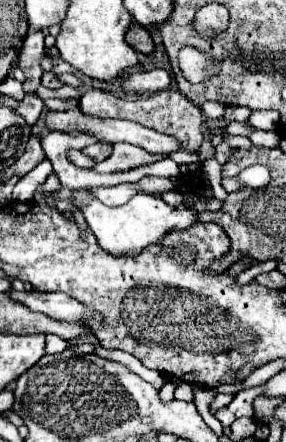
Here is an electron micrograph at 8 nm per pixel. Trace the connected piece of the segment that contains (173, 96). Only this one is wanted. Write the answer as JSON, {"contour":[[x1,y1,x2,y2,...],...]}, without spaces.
{"contour":[[92,89,92,91,86,91,82,97,80,97,80,103,78,103,80,111,88,117,108,117,108,119,130,119,130,121,136,121,144,127,150,127,154,131,160,131,160,133,166,133,166,135,174,135,182,141,182,147,184,149,190,149,190,151,198,151,198,147,202,145,204,141,204,133,202,133,202,111,198,105,194,105,192,101,188,101,182,93,178,91,158,91,150,97,142,97,142,99,120,99,108,91,100,91,100,89]]}

